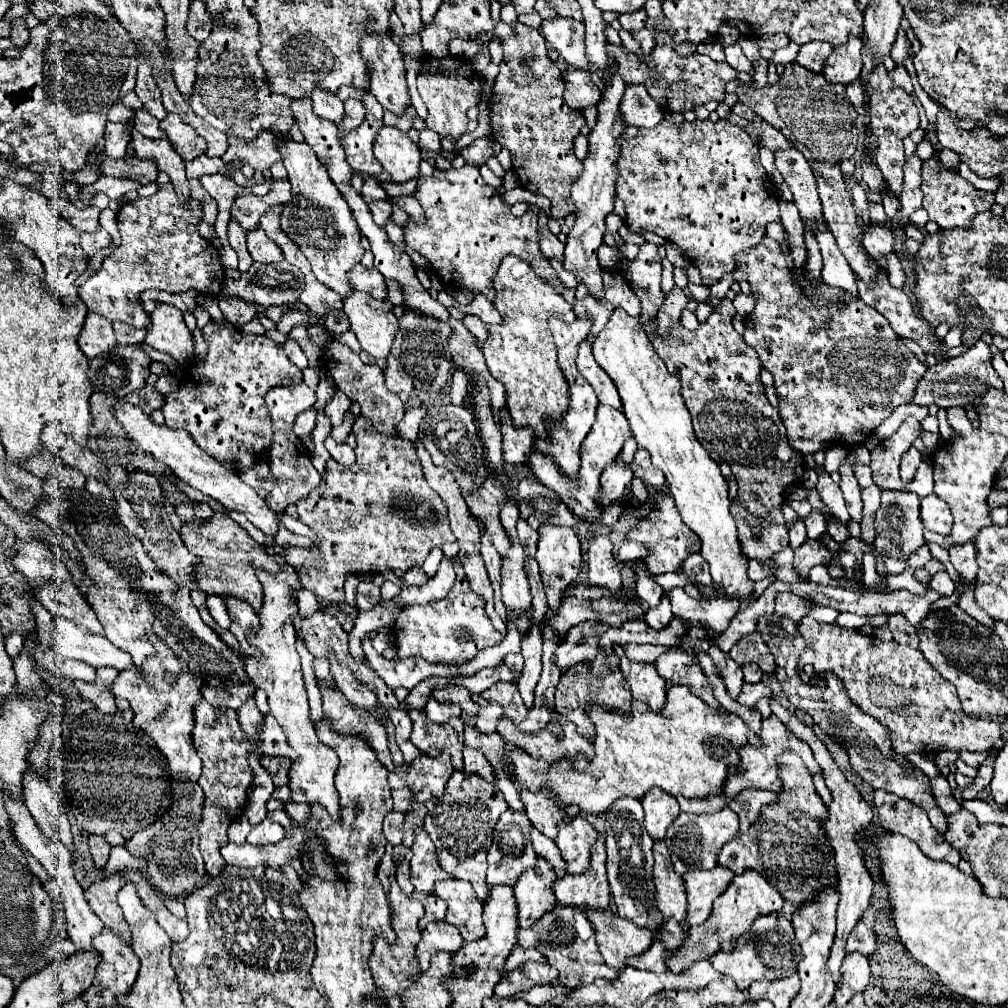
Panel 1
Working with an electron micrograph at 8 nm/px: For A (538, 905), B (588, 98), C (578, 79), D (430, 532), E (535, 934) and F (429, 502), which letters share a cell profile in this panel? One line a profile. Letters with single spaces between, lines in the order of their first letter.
A
B C
D F
E

